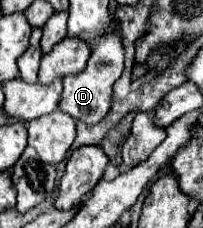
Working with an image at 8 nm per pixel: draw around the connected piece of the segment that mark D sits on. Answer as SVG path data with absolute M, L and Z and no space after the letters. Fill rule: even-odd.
M115 31L103 33L97 39L97 43L95 43L95 47L91 51L87 67L81 73L63 79L63 97L61 97L59 109L63 113L69 113L73 119L81 119L81 121L85 121L89 125L99 123L109 113L113 83L123 73L123 59L125 59L123 53L125 53L125 49L123 49L119 33L115 33Z

